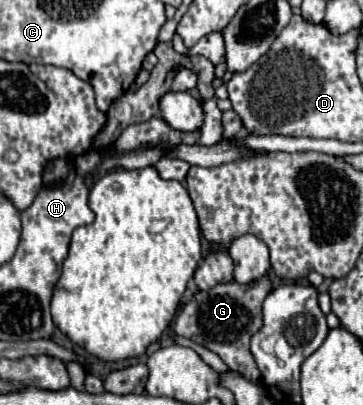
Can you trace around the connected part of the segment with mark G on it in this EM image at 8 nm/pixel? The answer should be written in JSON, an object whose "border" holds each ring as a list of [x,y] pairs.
{"border":[[[261,277],[259,281],[253,281],[249,285],[229,281],[229,283],[219,283],[211,291],[197,291],[191,297],[191,301],[179,311],[173,331],[179,337],[205,345],[207,349],[217,353],[229,369],[239,371],[243,377],[259,383],[261,373],[249,351],[249,339],[263,325],[261,303],[269,291],[271,291],[271,283],[267,277]]]}

